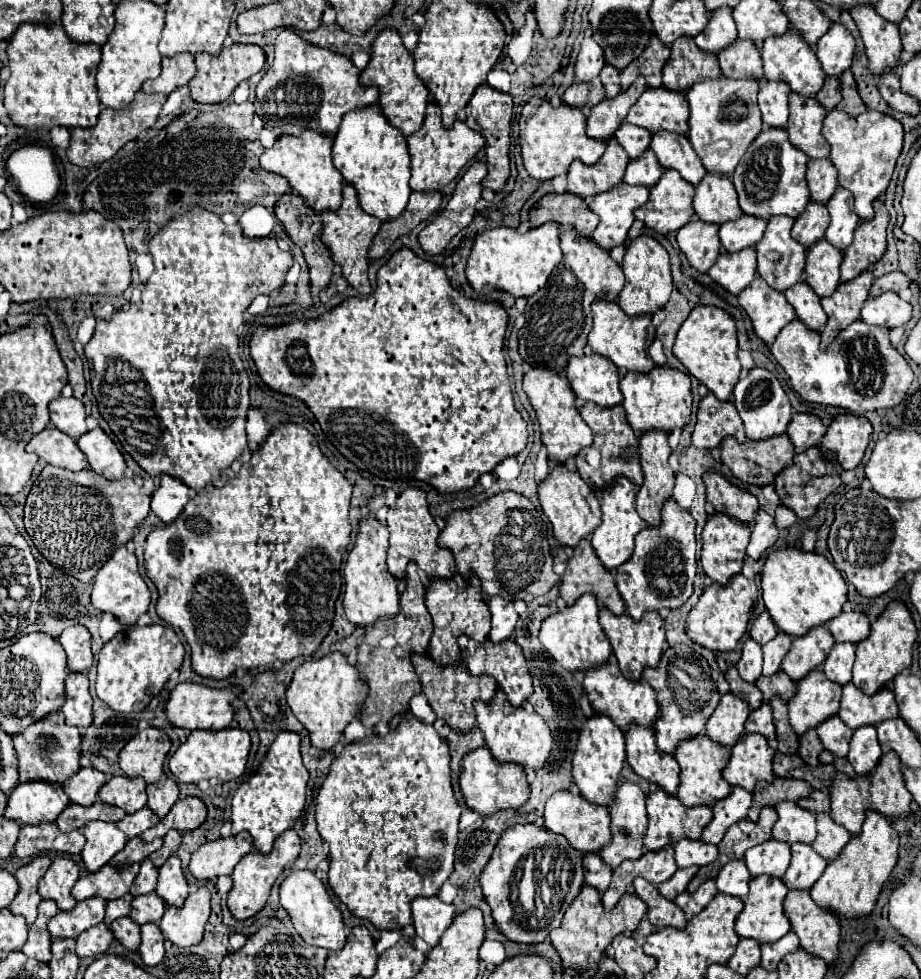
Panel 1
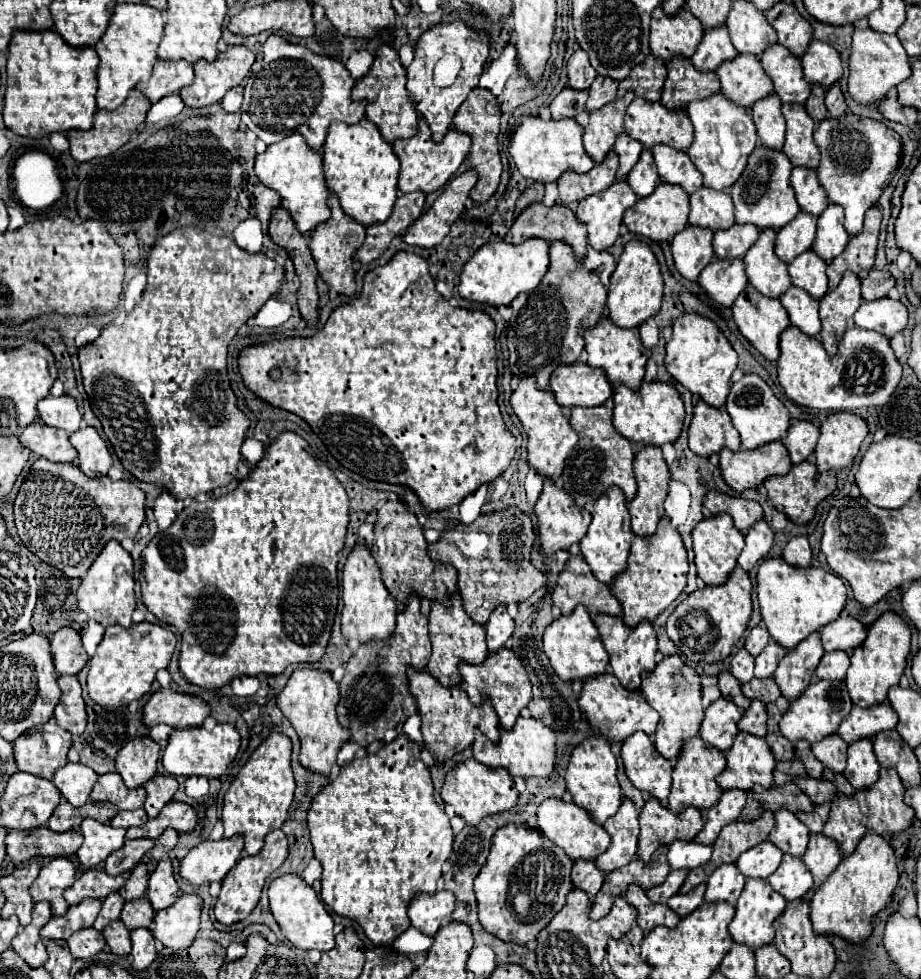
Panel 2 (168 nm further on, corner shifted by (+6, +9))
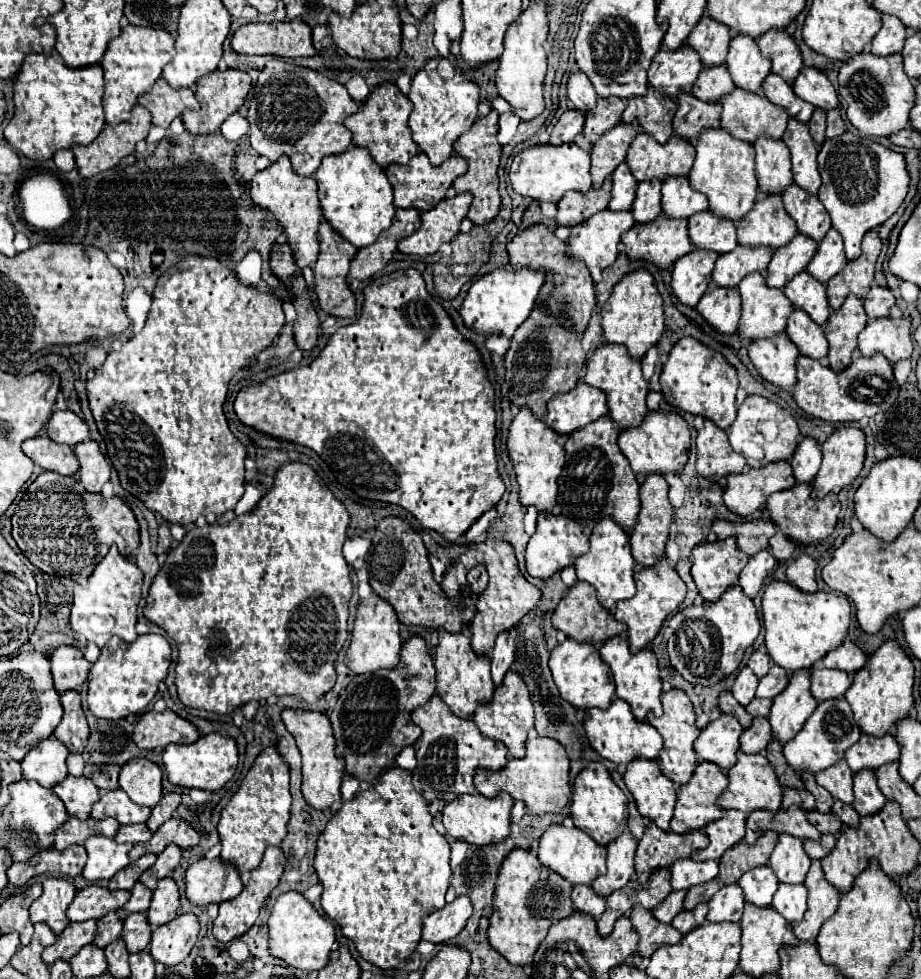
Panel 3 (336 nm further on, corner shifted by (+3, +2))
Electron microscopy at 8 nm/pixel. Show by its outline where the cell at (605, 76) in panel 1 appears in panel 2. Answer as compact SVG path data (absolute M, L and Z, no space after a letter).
M596 77L594 83L590 85L588 93L588 101L586 101L586 111L592 113L596 109L602 109L604 105L616 101L616 89L618 89L618 81L612 81L608 77Z

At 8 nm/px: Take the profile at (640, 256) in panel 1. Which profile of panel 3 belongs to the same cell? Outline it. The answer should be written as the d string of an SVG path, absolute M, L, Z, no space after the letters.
M637 268L635 272L625 274L613 288L609 300L603 306L603 334L605 342L625 344L633 358L643 358L643 354L657 344L665 322L663 298L653 282L653 276L645 268Z

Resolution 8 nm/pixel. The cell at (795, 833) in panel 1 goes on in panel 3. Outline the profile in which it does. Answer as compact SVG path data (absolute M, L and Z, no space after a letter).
M779 834L779 842L769 858L769 866L775 870L779 882L803 884L811 858L803 850L803 840L797 836Z

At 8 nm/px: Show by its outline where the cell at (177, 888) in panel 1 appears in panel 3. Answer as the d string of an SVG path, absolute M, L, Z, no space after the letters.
M173 878L159 880L157 888L153 890L151 906L147 910L149 924L153 928L167 924L169 920L173 920L177 916L177 908L179 908L179 888L177 888L175 880Z

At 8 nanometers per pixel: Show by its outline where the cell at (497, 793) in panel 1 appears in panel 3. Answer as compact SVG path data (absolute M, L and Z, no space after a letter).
M499 792L499 796L493 796L493 798L487 798L481 794L463 794L463 796L457 796L451 804L445 804L443 824L451 838L461 838L469 844L485 846L509 836L511 808L513 808L513 800L511 796L507 796L507 792Z

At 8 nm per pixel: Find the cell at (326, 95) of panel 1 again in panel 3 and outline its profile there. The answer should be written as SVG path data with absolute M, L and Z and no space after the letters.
M271 58L249 96L249 142L271 162L287 154L295 172L311 176L317 172L323 156L339 154L349 148L351 132L347 132L343 120L357 110L359 104L349 96L343 84L327 78L319 70L291 66L279 58Z

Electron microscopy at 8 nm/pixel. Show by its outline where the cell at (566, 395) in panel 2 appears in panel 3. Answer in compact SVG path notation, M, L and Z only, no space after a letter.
M577 382L571 392L553 396L547 404L547 426L559 434L571 434L573 430L587 426L589 422L607 414L607 398L599 388L591 388L585 382Z

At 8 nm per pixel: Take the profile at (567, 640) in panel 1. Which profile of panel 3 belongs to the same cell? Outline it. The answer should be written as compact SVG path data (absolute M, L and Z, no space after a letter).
M565 638L561 644L557 644L551 650L549 668L553 672L553 680L559 688L559 694L563 700L573 704L575 708L607 708L613 700L615 686L611 680L611 670L607 664L603 664L601 656L597 654L597 648L593 644L581 644L577 640Z

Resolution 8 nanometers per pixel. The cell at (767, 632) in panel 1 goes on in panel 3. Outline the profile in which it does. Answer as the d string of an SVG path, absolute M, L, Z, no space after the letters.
M759 648L759 650L755 650L753 654L751 654L751 658L747 660L747 666L761 678L761 676L765 676L767 672L769 672L769 666L771 666L771 658L767 656L767 652L765 652L765 648Z

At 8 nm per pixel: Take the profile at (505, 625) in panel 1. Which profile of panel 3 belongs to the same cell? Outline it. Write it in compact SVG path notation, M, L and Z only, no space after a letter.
M501 632L491 650L491 674L493 674L495 686L503 682L505 672L513 664L513 656L515 656L515 640L511 638L509 632Z

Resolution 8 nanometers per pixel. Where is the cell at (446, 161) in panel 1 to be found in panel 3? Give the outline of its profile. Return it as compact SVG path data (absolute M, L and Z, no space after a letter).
M423 152L415 154L409 164L391 164L387 168L387 178L395 190L395 206L397 208L417 208L417 210L431 210L435 204L439 204L445 198L447 188L453 184L457 176L467 172L467 160L459 154L451 154L443 164L433 166Z

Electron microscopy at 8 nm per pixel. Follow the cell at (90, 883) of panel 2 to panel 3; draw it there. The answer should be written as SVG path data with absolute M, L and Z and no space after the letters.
M85 886L79 890L67 910L67 918L71 922L81 922L81 920L99 920L111 910L119 910L125 902L129 900L129 890L117 890L109 892L107 888L101 886Z

